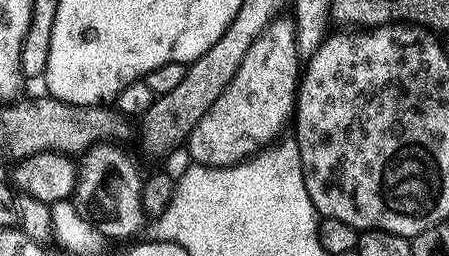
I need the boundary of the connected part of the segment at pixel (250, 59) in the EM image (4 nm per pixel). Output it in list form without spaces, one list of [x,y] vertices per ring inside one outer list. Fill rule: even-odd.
[[[273,20],[242,57],[242,65],[238,65],[238,73],[226,85],[222,97],[210,105],[202,121],[189,133],[186,148],[196,158],[193,160],[206,167],[230,167],[269,146],[284,122],[293,116],[301,65],[293,20]]]

